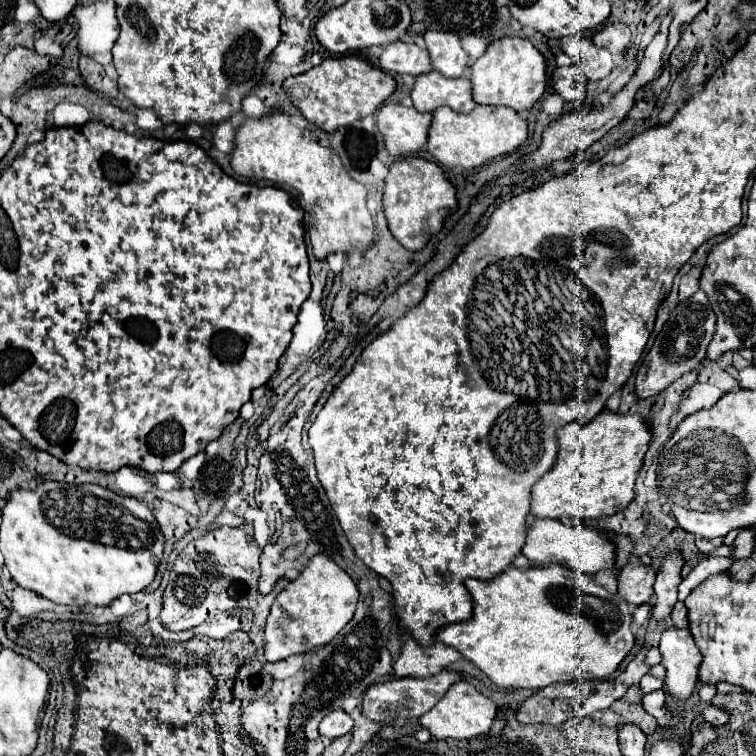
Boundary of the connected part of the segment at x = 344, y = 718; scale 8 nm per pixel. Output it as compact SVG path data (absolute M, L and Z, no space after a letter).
M334 710L330 714L326 714L320 722L320 736L334 740L340 738L344 734L348 734L352 730L352 718L344 712L344 710Z

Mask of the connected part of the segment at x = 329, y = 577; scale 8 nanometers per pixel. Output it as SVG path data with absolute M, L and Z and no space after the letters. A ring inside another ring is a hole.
M318 554L310 558L302 574L290 582L274 600L270 616L266 620L266 662L286 660L294 654L308 654L320 646L326 646L334 636L352 620L358 602L358 588L352 578L340 570L330 558Z

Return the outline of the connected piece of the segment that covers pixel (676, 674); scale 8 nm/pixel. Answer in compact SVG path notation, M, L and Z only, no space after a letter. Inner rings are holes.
M666 628L662 632L658 650L666 668L664 688L674 700L688 700L694 696L700 682L702 654L688 628Z

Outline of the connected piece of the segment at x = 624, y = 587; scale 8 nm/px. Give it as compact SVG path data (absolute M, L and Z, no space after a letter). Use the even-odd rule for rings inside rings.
M626 564L618 572L618 596L630 602L632 606L642 606L654 594L652 590L654 578L656 578L656 572L650 566Z

